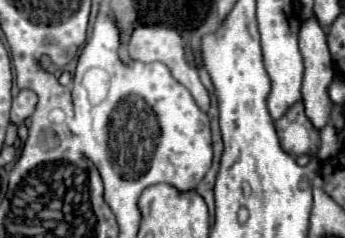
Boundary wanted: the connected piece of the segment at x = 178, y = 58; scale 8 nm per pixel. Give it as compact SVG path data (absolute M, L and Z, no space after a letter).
M139 26L139 28L135 28L135 32L131 36L131 42L129 42L129 56L133 60L141 60L141 62L155 62L155 60L163 62L165 66L169 66L169 70L175 76L175 80L179 80L183 86L189 88L189 92L193 94L193 98L199 104L199 108L203 108L203 110L209 108L209 94L207 94L205 86L199 80L197 68L191 66L185 60L183 40L181 40L179 32L175 32L173 28L151 28L151 26Z

